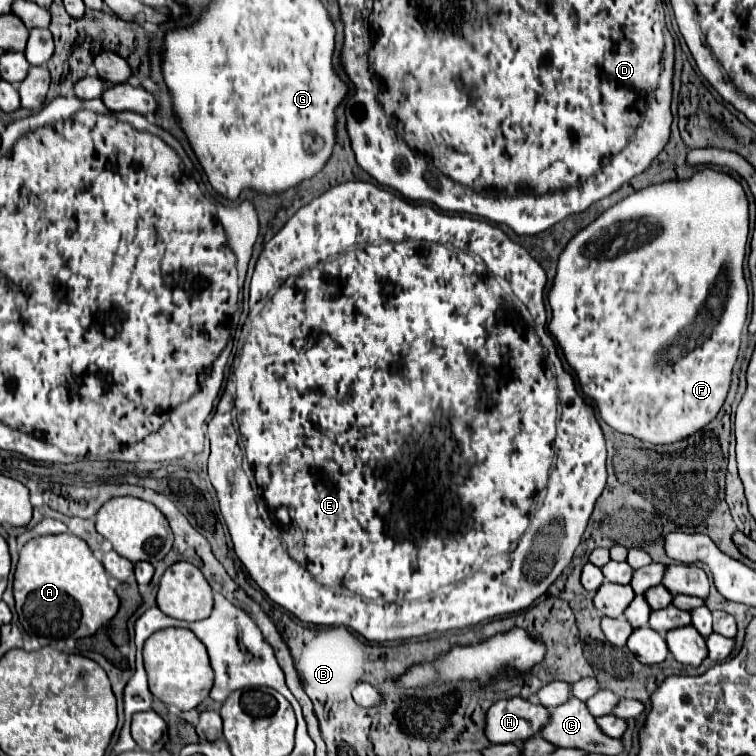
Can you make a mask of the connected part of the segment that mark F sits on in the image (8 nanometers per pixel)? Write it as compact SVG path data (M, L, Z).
M705 169L695 173L687 181L677 181L677 179L665 181L625 197L623 201L607 209L603 215L599 215L587 229L579 231L559 255L557 277L549 291L549 303L553 311L549 331L555 335L555 339L563 347L563 353L569 365L575 369L585 395L589 395L597 403L603 421L609 423L615 431L633 435L637 439L643 439L655 445L667 445L703 429L719 413L731 385L731 369L737 361L739 339L747 321L747 285L743 279L745 243L749 233L747 207L749 207L747 197L741 185L731 175Z

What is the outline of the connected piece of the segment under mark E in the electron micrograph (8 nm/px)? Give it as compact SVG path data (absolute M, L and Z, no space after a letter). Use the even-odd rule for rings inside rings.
M347 181L315 197L263 247L249 292L249 308L251 314L256 315L251 319L251 331L239 355L241 367L235 371L239 428L232 422L234 393L226 388L217 413L209 421L209 479L217 491L221 515L239 561L273 603L281 605L303 623L343 625L367 641L409 641L431 633L475 627L485 619L523 611L563 573L581 543L593 505L605 489L607 449L593 407L579 395L573 375L563 367L555 351L555 341L547 331L543 303L545 285L547 275L543 267L499 227L465 215L441 213L431 205L405 201L365 181ZM271 284L283 285L283 289L275 289L267 300L260 300L260 285L264 291L266 287L270 289Z

